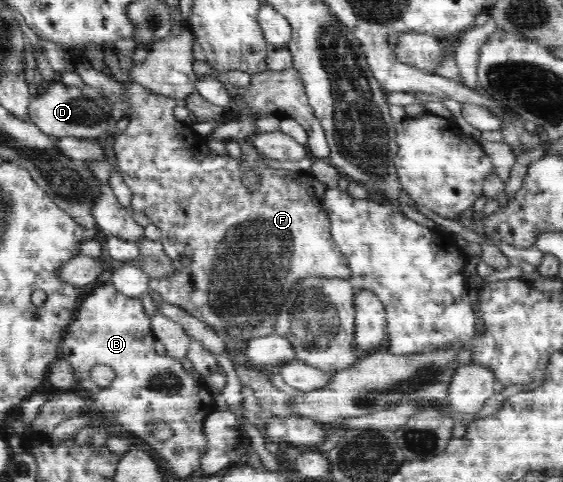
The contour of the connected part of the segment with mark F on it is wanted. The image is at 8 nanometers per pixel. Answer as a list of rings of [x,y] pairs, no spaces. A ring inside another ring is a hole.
[[[84,58],[78,61],[76,72],[84,83],[97,89],[110,104],[119,104],[124,110],[130,104],[130,123],[124,133],[116,137],[114,153],[118,172],[132,194],[131,209],[144,213],[160,229],[160,244],[166,256],[175,262],[174,265],[184,255],[193,260],[181,276],[150,279],[149,289],[159,293],[164,302],[180,306],[192,317],[211,325],[218,334],[227,333],[233,340],[249,342],[274,333],[272,327],[276,325],[278,311],[300,279],[339,277],[352,280],[352,270],[332,238],[331,223],[323,208],[329,188],[318,182],[310,172],[267,167],[263,163],[266,156],[252,141],[241,143],[243,157],[240,159],[220,156],[208,148],[206,138],[198,137],[190,125],[175,119],[174,108],[178,101],[174,98],[150,92],[136,82],[118,82],[107,71],[92,68]],[[244,162],[261,175],[259,191],[248,192],[242,184],[240,165]]]

